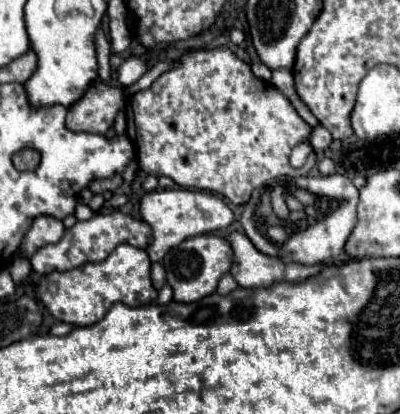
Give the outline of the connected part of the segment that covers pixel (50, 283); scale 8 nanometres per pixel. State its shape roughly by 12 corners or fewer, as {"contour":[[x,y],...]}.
{"contour":[[120,244],[102,262],[44,276],[56,320],[92,326],[112,304],[158,298],[146,250]]}

